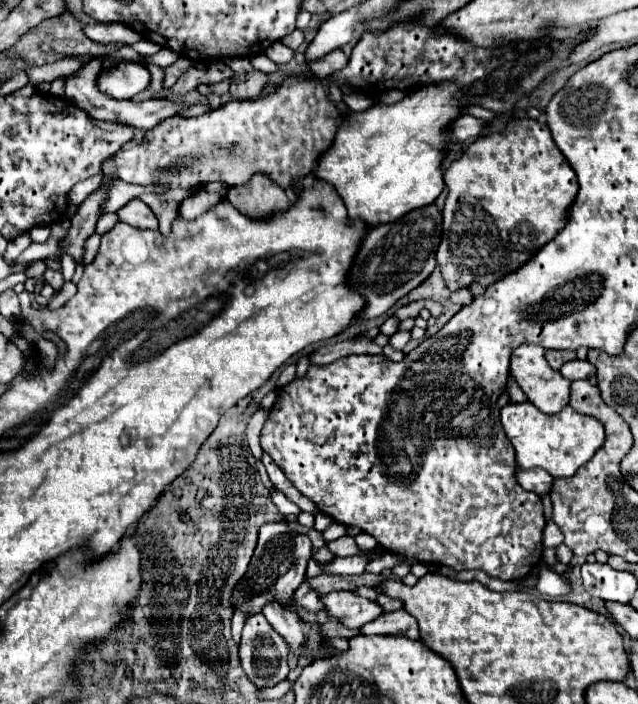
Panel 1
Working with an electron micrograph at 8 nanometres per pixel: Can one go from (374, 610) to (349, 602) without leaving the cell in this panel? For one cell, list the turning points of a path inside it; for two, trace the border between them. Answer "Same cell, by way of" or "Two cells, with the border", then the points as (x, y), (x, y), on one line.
Same cell, by way of (364, 603), (354, 600)

